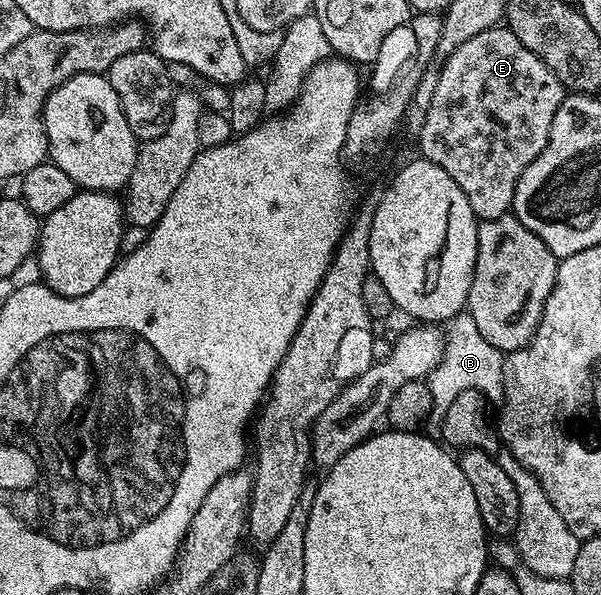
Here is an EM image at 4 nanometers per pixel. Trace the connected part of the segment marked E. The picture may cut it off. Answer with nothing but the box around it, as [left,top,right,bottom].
[417,27,565,221]

